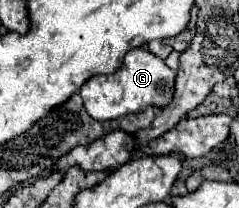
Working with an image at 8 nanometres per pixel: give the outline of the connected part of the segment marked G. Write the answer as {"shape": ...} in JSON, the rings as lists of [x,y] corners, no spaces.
{"shape":[[[138,47],[126,53],[124,63],[116,73],[94,75],[92,79],[88,79],[82,85],[80,95],[84,99],[84,107],[88,115],[94,117],[96,121],[118,119],[130,113],[140,113],[148,107],[164,109],[168,101],[172,101],[174,97],[174,79],[176,79],[176,71],[172,71],[160,57]]]}

